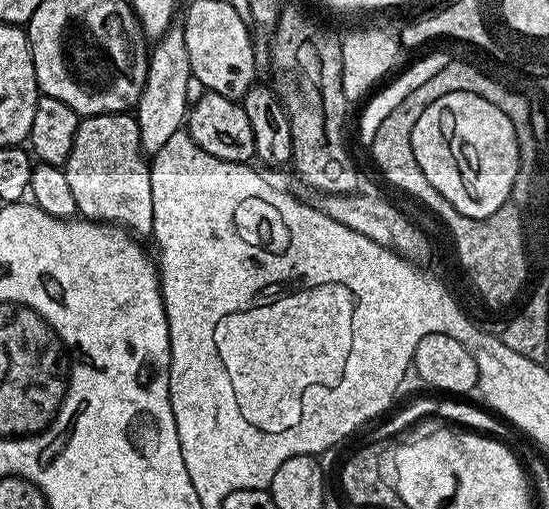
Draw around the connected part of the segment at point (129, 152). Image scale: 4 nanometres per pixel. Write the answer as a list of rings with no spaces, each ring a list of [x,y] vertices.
[[[135,114],[83,116],[78,133],[74,133],[74,149],[70,149],[70,157],[64,162],[63,168],[74,196],[74,205],[83,218],[122,227],[137,237],[151,236],[154,221],[154,197],[150,189],[152,169],[144,150],[140,148]]]

